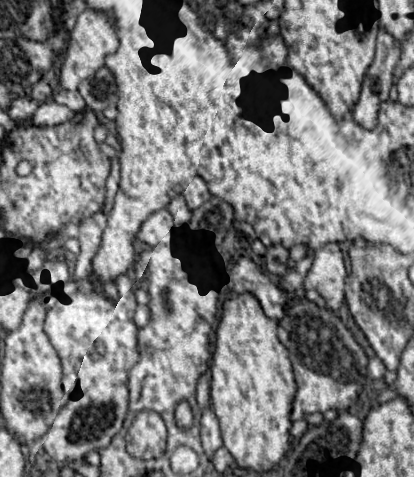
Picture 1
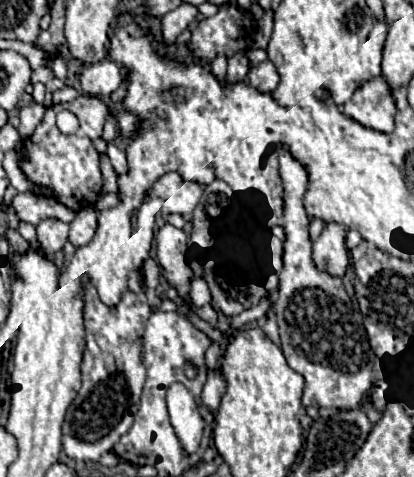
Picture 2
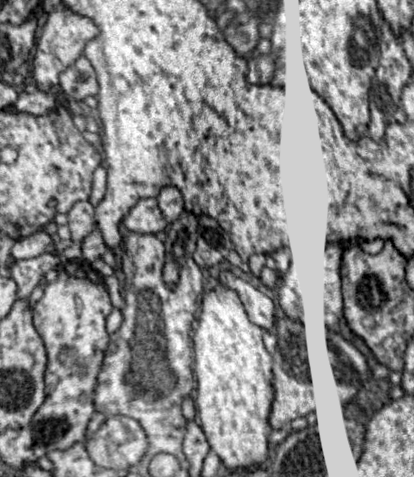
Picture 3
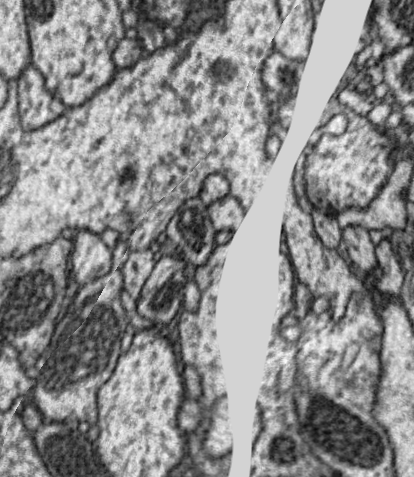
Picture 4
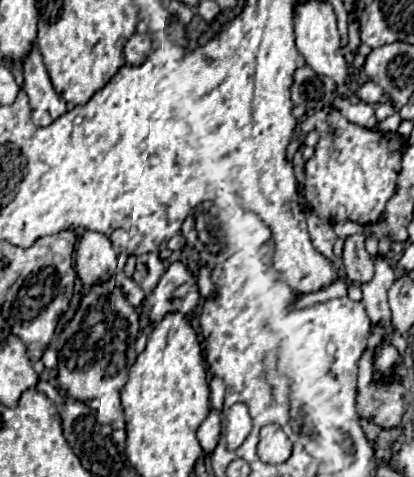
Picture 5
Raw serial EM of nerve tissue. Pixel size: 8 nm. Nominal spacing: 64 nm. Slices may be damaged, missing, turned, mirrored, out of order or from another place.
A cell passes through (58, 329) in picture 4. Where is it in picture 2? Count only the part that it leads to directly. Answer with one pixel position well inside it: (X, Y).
(322, 334)

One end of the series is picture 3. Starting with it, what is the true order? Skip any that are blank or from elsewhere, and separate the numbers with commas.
3, 1, 5, 4, 2

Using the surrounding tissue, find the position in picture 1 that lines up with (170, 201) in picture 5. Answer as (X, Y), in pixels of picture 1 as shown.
(250, 191)

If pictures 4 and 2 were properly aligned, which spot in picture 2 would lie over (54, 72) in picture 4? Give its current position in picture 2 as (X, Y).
(361, 74)

